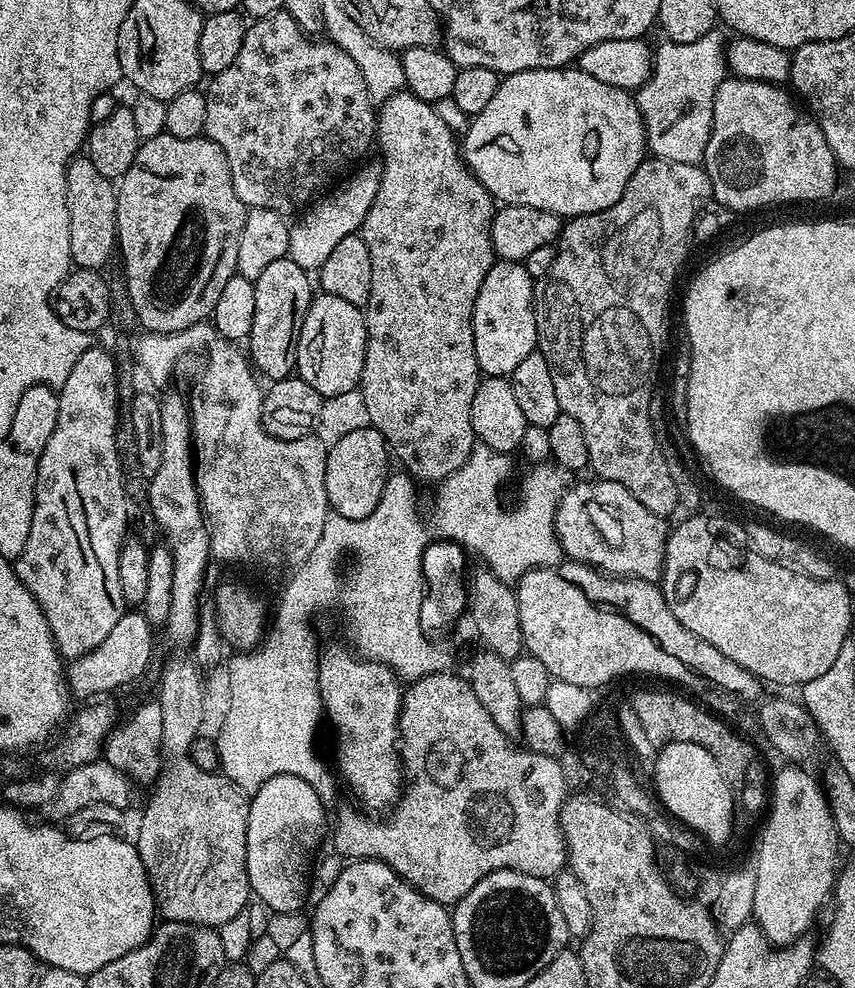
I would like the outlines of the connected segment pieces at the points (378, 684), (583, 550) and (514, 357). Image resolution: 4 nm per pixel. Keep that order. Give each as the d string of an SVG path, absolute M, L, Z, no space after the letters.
M332 644L329 646L329 648L325 647L323 649L323 651L321 651L320 654L320 665L318 666L318 686L320 687L320 702L322 705L322 712L323 715L326 717L327 723L328 720L330 723L332 723L332 732L334 735L336 735L336 764L335 767L338 769L339 772L339 768L340 767L340 772L339 775L342 777L343 780L343 776L344 775L344 780L346 783L349 784L350 787L352 787L352 792L354 795L357 796L358 799L361 800L362 803L365 804L365 806L363 805L363 807L365 809L368 808L385 808L385 810L391 809L393 807L393 805L395 805L396 801L400 799L401 795L402 795L402 789L406 783L406 777L404 775L404 765L400 759L400 750L399 750L399 742L400 742L400 701L402 699L402 684L401 681L398 679L397 675L395 672L392 671L391 668L387 668L387 666L385 666L384 664L374 664L371 663L359 656L356 655L355 651L349 650L347 647L345 647L346 649L343 648L342 645L340 644Z
M593 479L593 484L573 483L556 508L556 537L569 561L589 564L610 576L659 581L664 575L664 551L670 524L665 517L650 514L626 486Z
M497 259L492 269L482 282L482 290L478 290L478 298L474 302L472 329L474 330L474 354L478 358L478 366L484 376L511 377L514 370L522 363L526 354L537 351L536 343L536 309L534 307L534 281L532 275L524 269L523 263L515 260Z

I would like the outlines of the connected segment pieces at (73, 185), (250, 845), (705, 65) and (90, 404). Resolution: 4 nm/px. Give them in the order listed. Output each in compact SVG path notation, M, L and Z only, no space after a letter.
M87 154L72 157L66 170L66 202L70 214L70 254L75 267L103 269L103 264L117 251L116 190L117 185L113 181L106 179L99 170L94 170L94 162L90 162Z
M278 774L262 782L259 790L251 793L248 805L246 870L251 895L263 903L269 913L296 912L308 896L308 880L304 875L307 872L309 875L312 855L320 839L326 836L326 805L320 800L314 786L294 774Z
M714 30L698 38L698 42L664 42L660 49L655 49L650 78L635 93L636 104L644 119L646 148L655 159L687 164L700 164L703 161L714 122L714 96L725 79L726 40L719 36L719 31Z
M93 346L74 362L74 370L70 370L66 382L58 390L60 401L58 402L58 422L54 422L54 430L46 442L46 446L40 455L38 470L36 471L36 499L32 501L34 514L30 522L30 538L26 538L26 546L22 554L16 557L14 567L16 577L34 594L46 622L50 626L50 634L56 643L56 649L60 651L61 657L75 658L94 650L106 634L110 634L110 629L122 618L126 611L126 605L122 598L122 585L118 583L118 550L126 539L126 533L130 525L127 520L126 505L124 503L124 484L122 480L122 470L119 468L118 450L115 449L115 428L117 422L118 398L116 397L116 360L107 347L99 348Z

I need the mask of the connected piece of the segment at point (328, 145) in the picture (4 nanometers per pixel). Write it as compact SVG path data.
M286 11L275 12L261 20L253 19L248 24L246 38L242 38L238 58L234 58L234 62L230 62L230 66L226 66L226 70L222 70L207 82L209 83L208 88L206 87L204 92L206 98L204 135L209 140L218 142L218 146L222 146L222 150L230 162L234 194L238 194L238 198L242 198L245 209L261 208L262 210L274 210L281 214L289 214L288 212L292 211L292 213L295 213L297 210L303 209L321 191L319 188L327 180L333 179L332 181L335 181L341 175L339 172L343 168L349 167L348 169L351 169L357 161L364 158L359 158L359 156L366 155L368 147L373 147L376 139L376 117L378 112L374 107L374 101L366 90L366 82L362 78L362 70L358 70L358 62L354 62L354 58L350 58L350 54L346 54L346 50L342 50L338 45L324 38L313 38L309 33L302 31L298 26L298 22L294 22L294 18L290 18L290 14Z

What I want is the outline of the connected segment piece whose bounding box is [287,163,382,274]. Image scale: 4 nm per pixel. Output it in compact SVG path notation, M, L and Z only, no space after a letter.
M379 163L363 164L351 173L353 176L349 180L341 179L329 196L321 195L295 217L296 221L291 221L288 229L287 259L298 262L298 266L302 266L305 272L312 274L322 267L328 255L333 252L334 246L338 246L342 238L357 235L364 224L366 214L370 214L370 206L374 206L374 194L378 194L382 168Z

